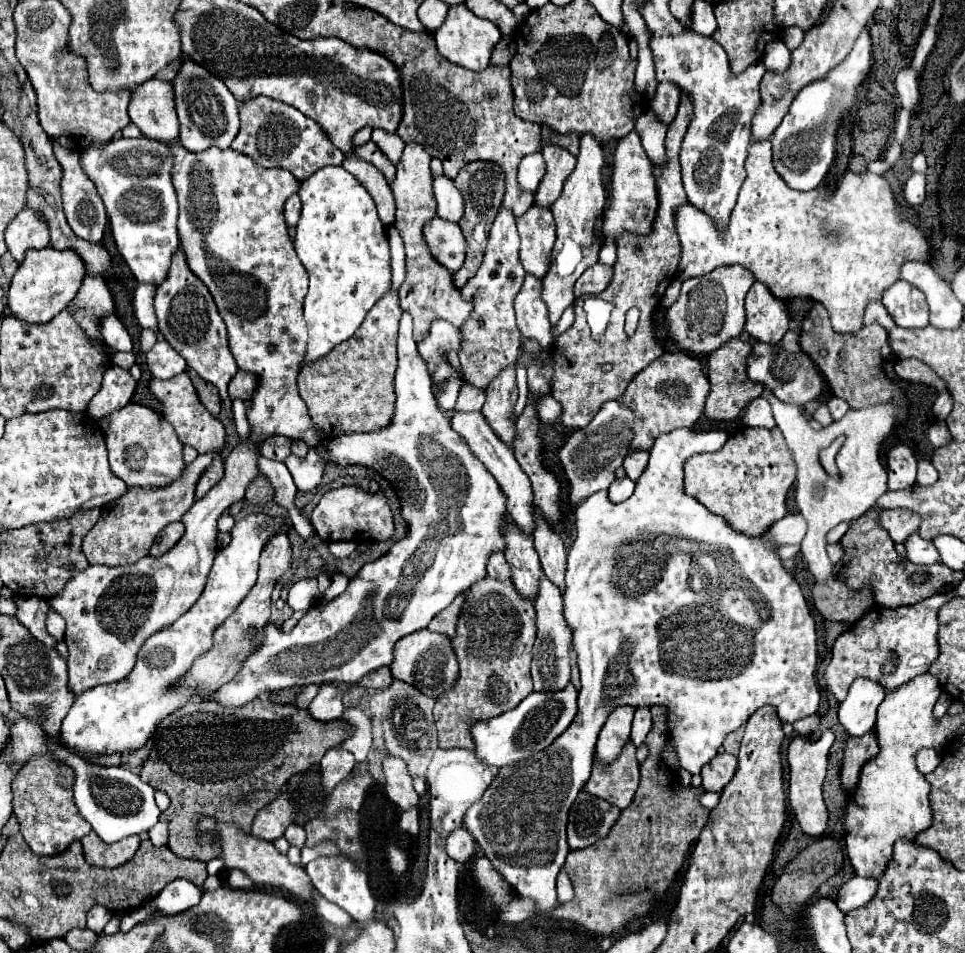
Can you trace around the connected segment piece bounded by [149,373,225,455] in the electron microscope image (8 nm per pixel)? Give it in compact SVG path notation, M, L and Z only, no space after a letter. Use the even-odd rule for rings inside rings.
M187 373L175 375L167 381L151 379L149 389L163 403L163 417L175 427L175 431L179 435L179 441L183 445L195 447L197 453L201 453L201 455L207 453L207 451L217 451L217 449L223 447L223 443L225 443L225 425L217 417L213 417L211 413L205 411L205 407L201 405L199 397L195 393L195 387L191 385L191 379L187 377Z

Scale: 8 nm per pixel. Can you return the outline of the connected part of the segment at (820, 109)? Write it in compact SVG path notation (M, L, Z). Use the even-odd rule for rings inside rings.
M863 31L861 37L855 41L853 51L849 51L843 63L833 67L823 79L809 83L797 93L789 113L783 117L781 125L771 135L775 171L785 179L789 187L799 191L809 191L809 189L815 189L825 179L835 159L837 129L841 121L849 115L857 99L859 85L869 75L871 65L873 65L871 39L869 39L869 33ZM835 115L841 115L841 117L835 117Z

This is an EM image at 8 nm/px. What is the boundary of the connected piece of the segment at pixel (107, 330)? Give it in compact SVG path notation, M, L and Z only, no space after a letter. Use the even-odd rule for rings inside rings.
M117 313L107 315L107 319L99 319L99 333L103 341L115 351L133 349L133 337Z

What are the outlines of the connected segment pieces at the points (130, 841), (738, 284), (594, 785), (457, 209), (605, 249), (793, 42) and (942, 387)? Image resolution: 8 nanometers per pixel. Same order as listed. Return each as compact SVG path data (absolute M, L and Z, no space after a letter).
M93 831L81 839L85 859L89 863L95 863L97 867L107 867L107 869L115 869L115 867L127 863L135 855L139 841L141 841L139 835L133 835L119 843L107 845Z
M723 265L705 277L691 277L683 281L677 303L667 309L667 321L673 339L683 349L693 353L711 353L725 341L737 337L745 325L745 295L753 283L755 277L739 265Z
M629 741L627 747L623 747L621 755L617 755L615 763L599 763L593 759L593 771L589 781L585 783L585 791L609 801L611 805L617 805L619 809L625 809L635 791L639 787L639 763L635 759L635 745Z
M445 175L435 177L433 193L437 199L437 215L451 223L459 223L459 219L465 215L465 203L463 195L459 195L453 181L447 179Z
M607 239L605 243L603 243L603 247L601 247L601 251L599 251L599 263L603 263L603 265L613 265L615 263L615 241L611 241L611 239Z
M791 26L783 29L781 37L787 48L793 51L802 43L804 32L799 27Z
M903 359L895 365L895 373L899 379L925 383L925 385L933 387L935 391L947 391L947 383L943 383L943 379L939 379L939 375L935 375L931 369L927 369L927 365L923 361Z

